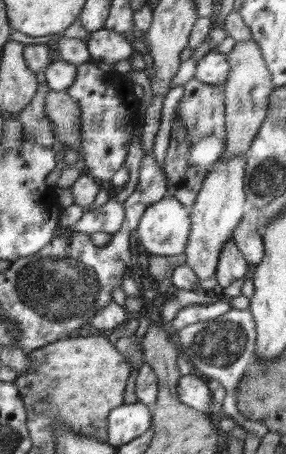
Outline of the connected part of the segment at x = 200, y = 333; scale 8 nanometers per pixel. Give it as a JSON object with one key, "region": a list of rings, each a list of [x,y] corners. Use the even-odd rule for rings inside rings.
{"region":[[[232,309],[214,320],[206,322],[196,322],[177,332],[178,347],[181,354],[186,357],[189,363],[194,366],[198,374],[205,374],[209,378],[218,380],[227,390],[227,396],[222,402],[222,415],[232,418],[246,432],[262,438],[268,433],[268,429],[260,421],[252,421],[243,417],[236,407],[236,386],[250,363],[255,362],[255,343],[257,332],[255,331],[255,321],[251,311]]]}

